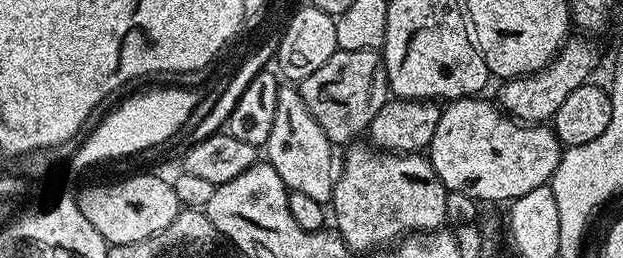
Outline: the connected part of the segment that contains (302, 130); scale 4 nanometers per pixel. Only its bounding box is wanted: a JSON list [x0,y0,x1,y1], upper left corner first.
[265,87,333,205]

